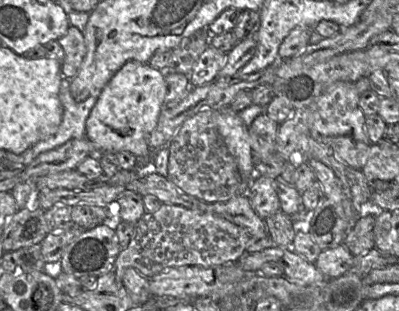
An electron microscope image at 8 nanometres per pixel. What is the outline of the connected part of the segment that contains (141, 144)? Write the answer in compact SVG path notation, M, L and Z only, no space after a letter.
M133 60L126 62L101 90L87 118L85 137L95 145L100 154L128 151L137 157L137 164L148 163L154 153L148 145L148 138L157 126L165 95L165 76L162 71L152 68L148 63Z

